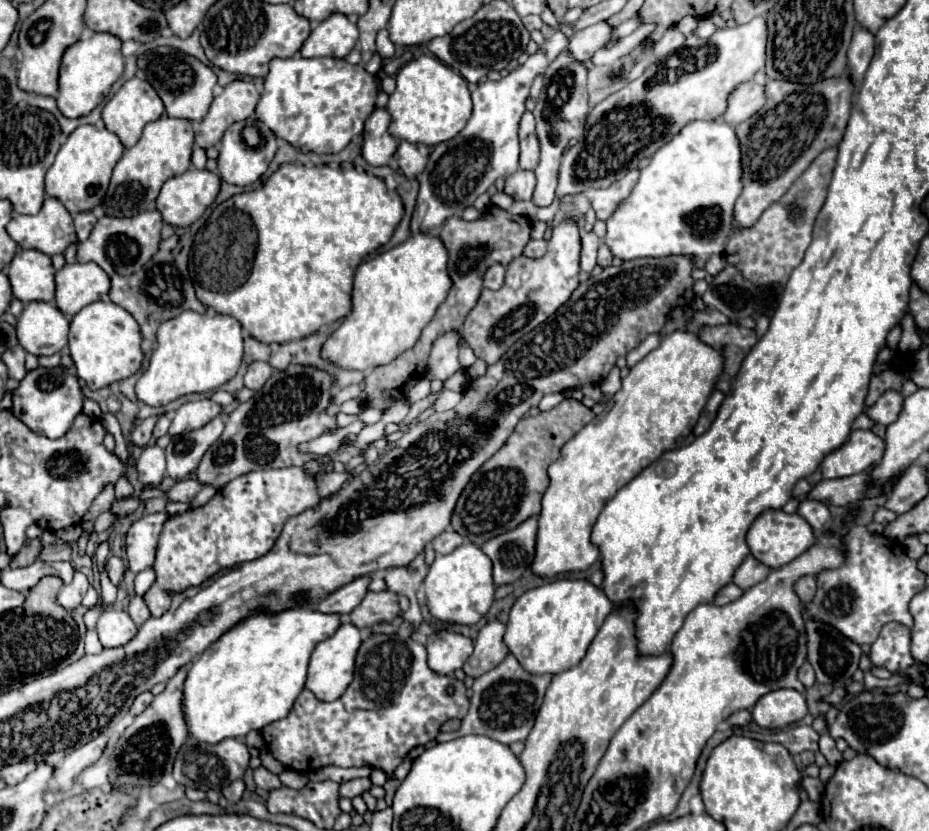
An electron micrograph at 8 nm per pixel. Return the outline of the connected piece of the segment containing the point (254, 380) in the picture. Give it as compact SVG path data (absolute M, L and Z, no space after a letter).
M252 362L244 376L244 386L250 390L260 390L266 384L270 374L272 374L272 368L268 362Z

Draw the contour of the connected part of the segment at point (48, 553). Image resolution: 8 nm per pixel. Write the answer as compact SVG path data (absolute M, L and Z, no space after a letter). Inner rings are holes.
M58 540L56 544L50 544L42 550L40 554L40 560L70 560L72 556L72 548L68 542L62 542Z

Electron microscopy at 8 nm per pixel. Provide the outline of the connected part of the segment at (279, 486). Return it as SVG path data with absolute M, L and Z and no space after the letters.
M288 466L238 476L218 490L206 506L168 518L164 522L152 566L156 582L144 594L144 602L148 604L152 616L162 616L170 608L172 592L184 592L190 586L200 586L224 568L264 556L280 536L284 522L318 502L320 496L316 480L308 476L304 468Z

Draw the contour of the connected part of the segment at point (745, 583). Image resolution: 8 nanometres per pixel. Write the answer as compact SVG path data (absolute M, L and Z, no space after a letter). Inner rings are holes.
M748 556L740 566L738 570L734 572L734 584L740 586L742 590L748 590L752 586L756 586L758 582L762 582L768 574L770 574L772 568L768 568L766 564L762 564L760 560L756 560L754 556Z

